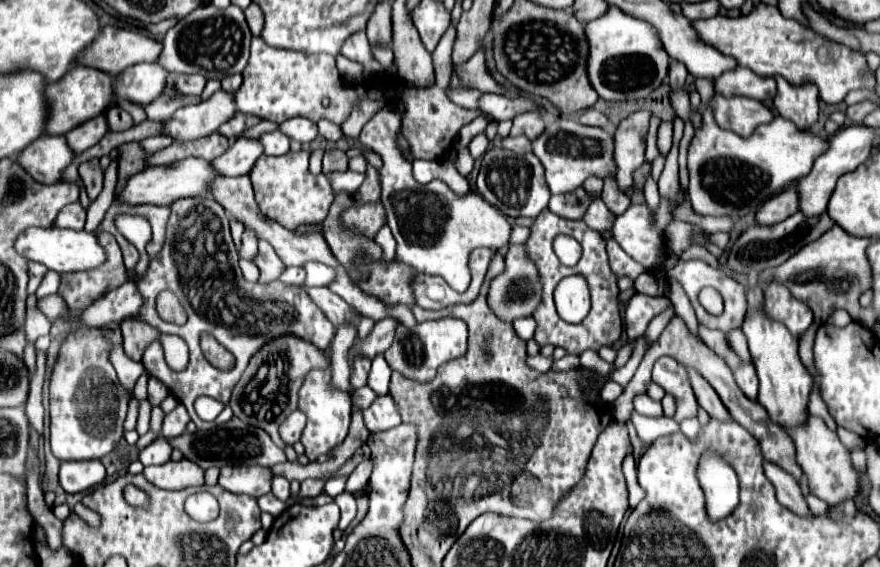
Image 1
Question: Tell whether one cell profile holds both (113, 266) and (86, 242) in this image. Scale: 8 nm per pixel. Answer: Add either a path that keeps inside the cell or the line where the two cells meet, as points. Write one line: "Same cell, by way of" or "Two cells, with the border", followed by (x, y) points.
Two cells, with the border (61, 274), (95, 269), (104, 263), (105, 251), (104, 248), (101, 248), (100, 243), (98, 243), (96, 232)

